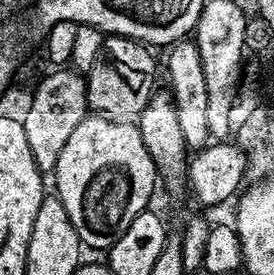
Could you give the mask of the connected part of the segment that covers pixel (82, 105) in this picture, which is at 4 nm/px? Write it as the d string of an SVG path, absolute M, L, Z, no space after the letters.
M52 69L37 85L28 108L22 114L22 122L26 129L26 142L30 144L30 153L34 153L34 161L42 173L55 172L66 140L88 114L88 85L81 72L75 69Z

